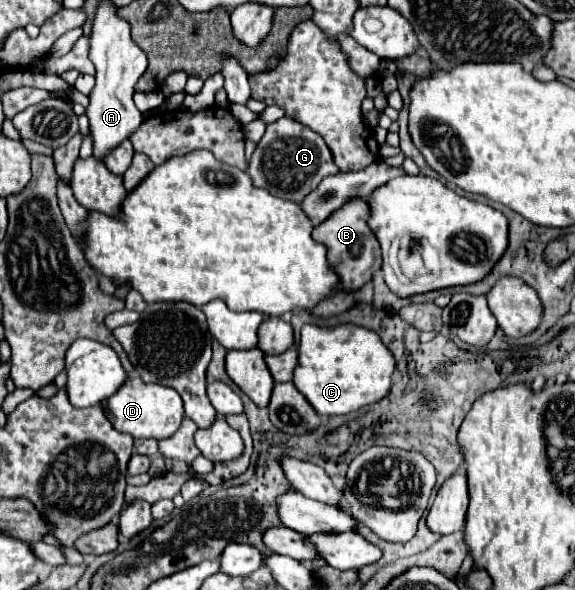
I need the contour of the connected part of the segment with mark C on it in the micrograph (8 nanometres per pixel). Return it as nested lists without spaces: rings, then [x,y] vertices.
[[[304,325],[292,383],[316,413],[346,415],[386,397],[394,369],[394,355],[370,329],[356,325],[340,325],[336,329]]]

